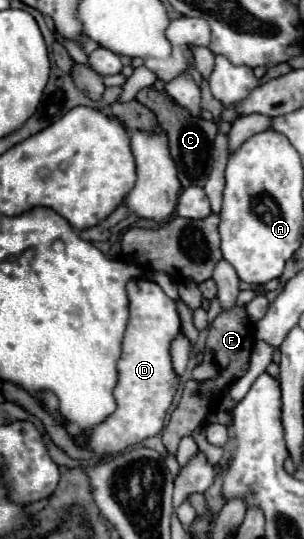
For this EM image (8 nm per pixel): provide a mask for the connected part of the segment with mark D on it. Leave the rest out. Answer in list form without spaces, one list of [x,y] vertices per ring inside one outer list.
[[[142,277],[130,279],[126,291],[130,299],[130,321],[124,333],[122,357],[118,361],[120,379],[114,389],[118,409],[102,425],[98,425],[98,429],[94,429],[90,441],[76,437],[78,445],[94,451],[98,457],[114,455],[128,445],[140,443],[146,437],[160,433],[164,427],[166,411],[172,405],[180,385],[180,375],[174,371],[170,355],[172,341],[182,329],[176,303],[164,295],[158,283],[146,281]]]

